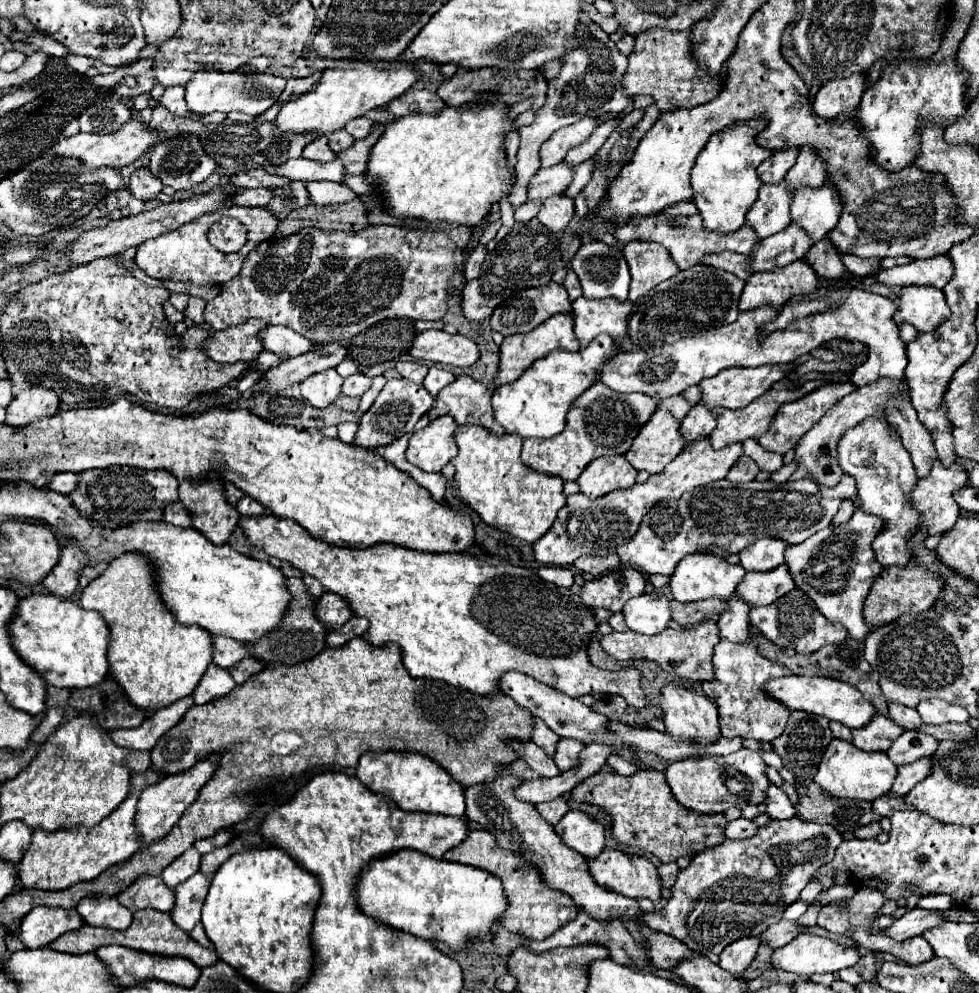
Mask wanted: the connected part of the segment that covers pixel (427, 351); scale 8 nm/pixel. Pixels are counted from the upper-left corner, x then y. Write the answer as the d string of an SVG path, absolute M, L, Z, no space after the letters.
M424 331L416 337L410 355L414 359L426 359L442 365L470 367L478 361L478 345L464 335L450 335L446 331Z

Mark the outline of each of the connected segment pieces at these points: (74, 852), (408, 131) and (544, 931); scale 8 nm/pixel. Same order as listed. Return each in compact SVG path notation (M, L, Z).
M148 769L144 773L132 775L132 787L128 799L114 811L114 815L108 815L104 821L100 821L96 827L74 827L66 831L54 831L46 833L42 829L36 829L32 835L32 843L28 851L24 853L22 861L16 865L18 877L26 889L42 889L42 891L62 891L68 889L80 881L92 881L108 867L126 861L140 849L138 833L134 827L134 815L136 815L136 803L144 787L154 785L160 781L160 771Z
M466 105L444 107L438 115L408 115L386 125L382 137L372 145L366 175L376 187L376 195L396 219L438 221L444 225L476 227L488 213L492 203L510 191L510 169L504 147L504 137L514 129L506 117L506 105Z
M482 829L470 831L468 837L460 845L456 845L452 851L444 853L444 859L464 863L464 865L472 865L472 867L484 869L484 871L500 877L502 887L504 887L504 895L506 895L510 907L504 911L504 915L500 915L498 923L510 933L522 935L526 939L542 941L542 939L550 937L552 933L556 933L566 923L570 923L578 915L578 909L568 895L546 887L542 883L536 867L526 863L522 857L518 857L518 855L506 851L506 849L496 847L494 839L488 831L482 831Z

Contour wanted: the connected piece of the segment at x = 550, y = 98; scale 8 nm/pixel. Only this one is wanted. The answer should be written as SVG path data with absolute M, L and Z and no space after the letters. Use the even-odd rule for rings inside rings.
M580 21L576 27L576 39L578 39L578 45L560 57L560 63L562 63L560 75L556 77L556 81L548 81L546 103L536 113L536 121L528 127L518 129L522 143L518 149L516 183L510 193L510 201L514 207L520 207L522 203L526 203L528 181L540 169L540 159L536 157L536 153L540 145L552 135L552 131L562 129L564 125L578 123L584 117L598 117L602 113L622 113L632 103L630 99L624 97L624 85L622 85L628 59L616 49L608 33L604 33L602 27L594 21L590 23Z

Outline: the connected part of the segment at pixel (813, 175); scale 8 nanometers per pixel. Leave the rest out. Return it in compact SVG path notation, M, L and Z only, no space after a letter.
M800 147L800 155L796 165L788 171L786 175L786 183L788 187L792 187L792 191L800 189L800 187L820 187L826 179L826 165L824 161L808 147Z

